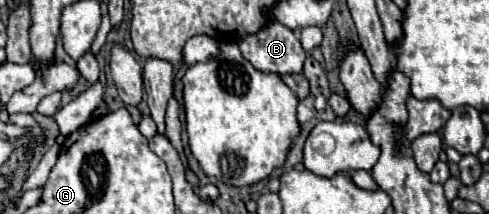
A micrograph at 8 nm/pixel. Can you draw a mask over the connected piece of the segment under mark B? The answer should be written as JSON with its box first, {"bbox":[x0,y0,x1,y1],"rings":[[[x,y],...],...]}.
{"bbox":[239,23,305,75],"rings":[[[271,23],[261,33],[243,37],[239,47],[243,57],[259,71],[279,75],[303,71],[305,49],[297,35],[281,23]]]}

